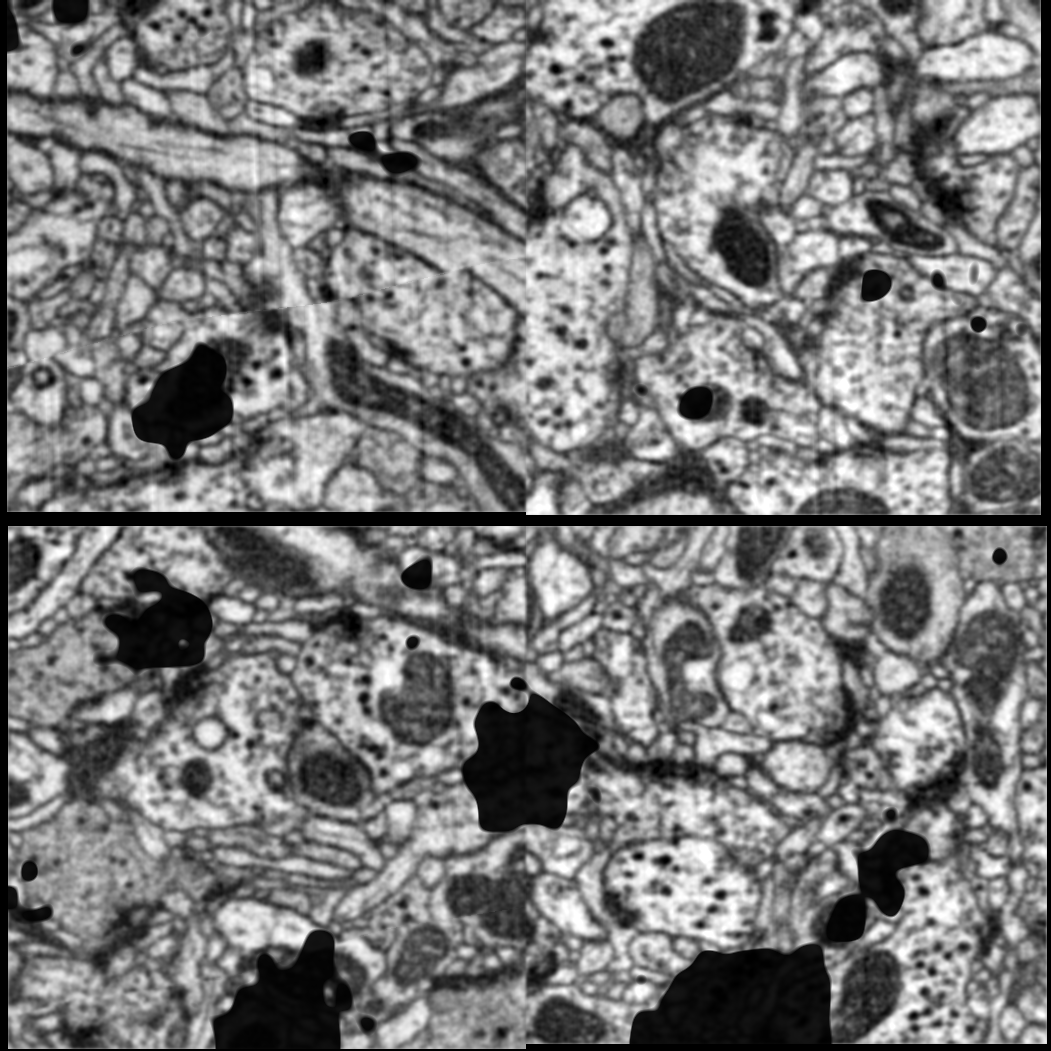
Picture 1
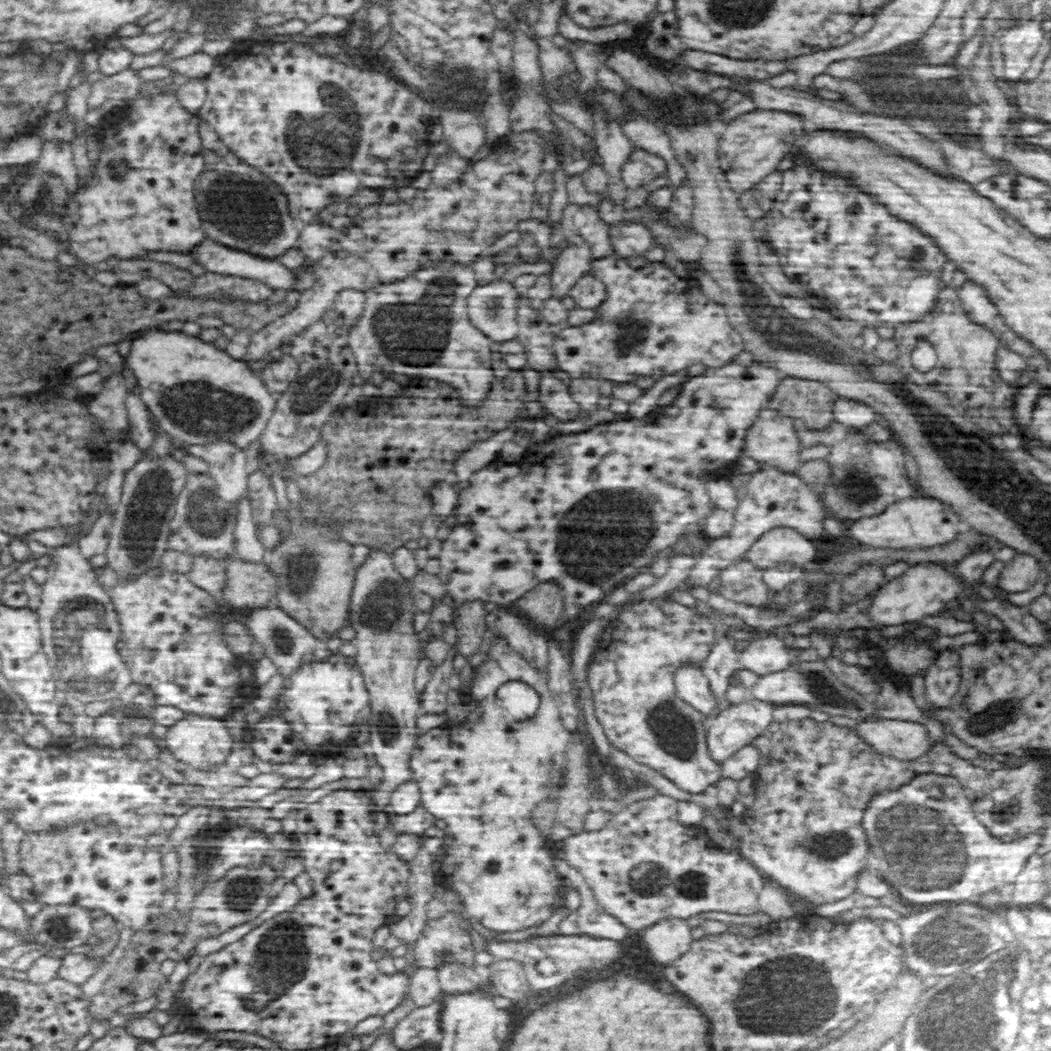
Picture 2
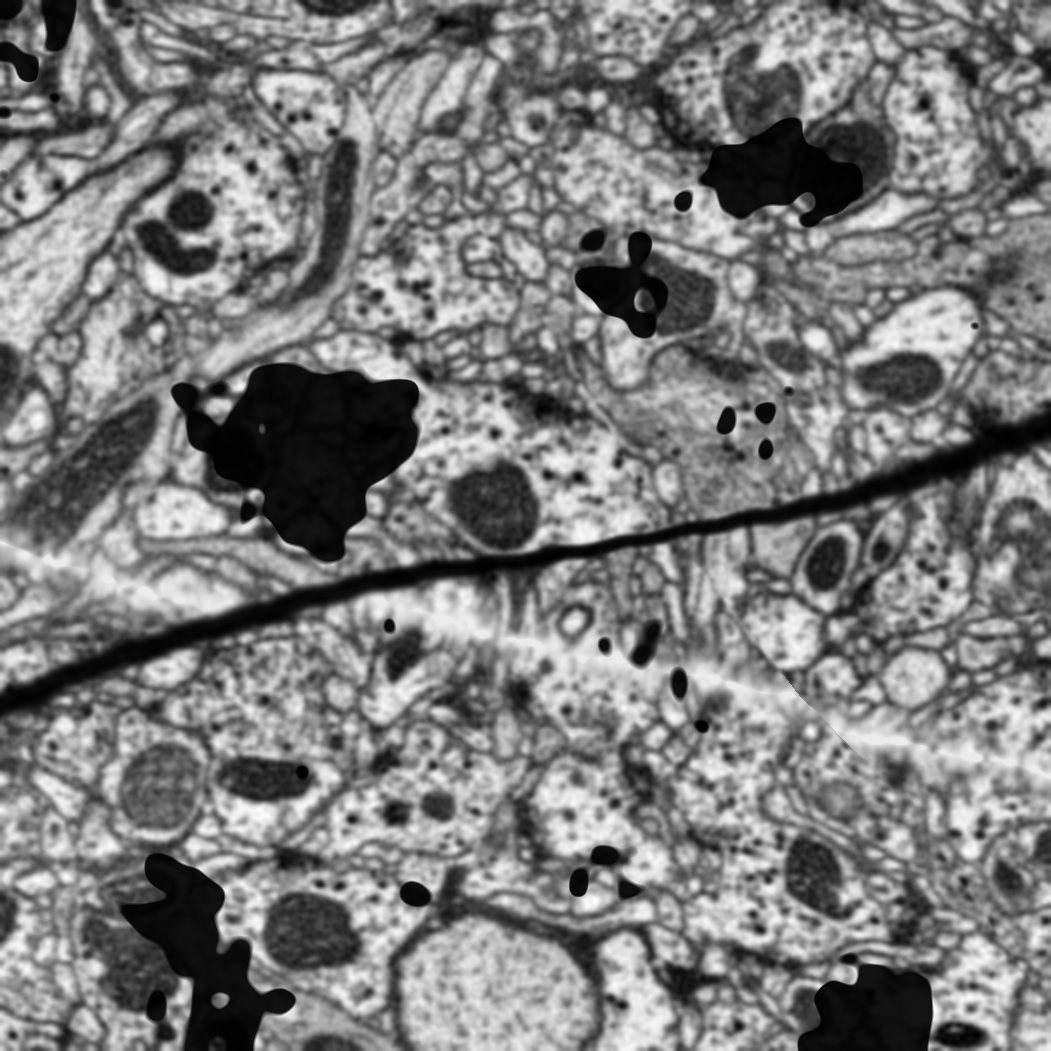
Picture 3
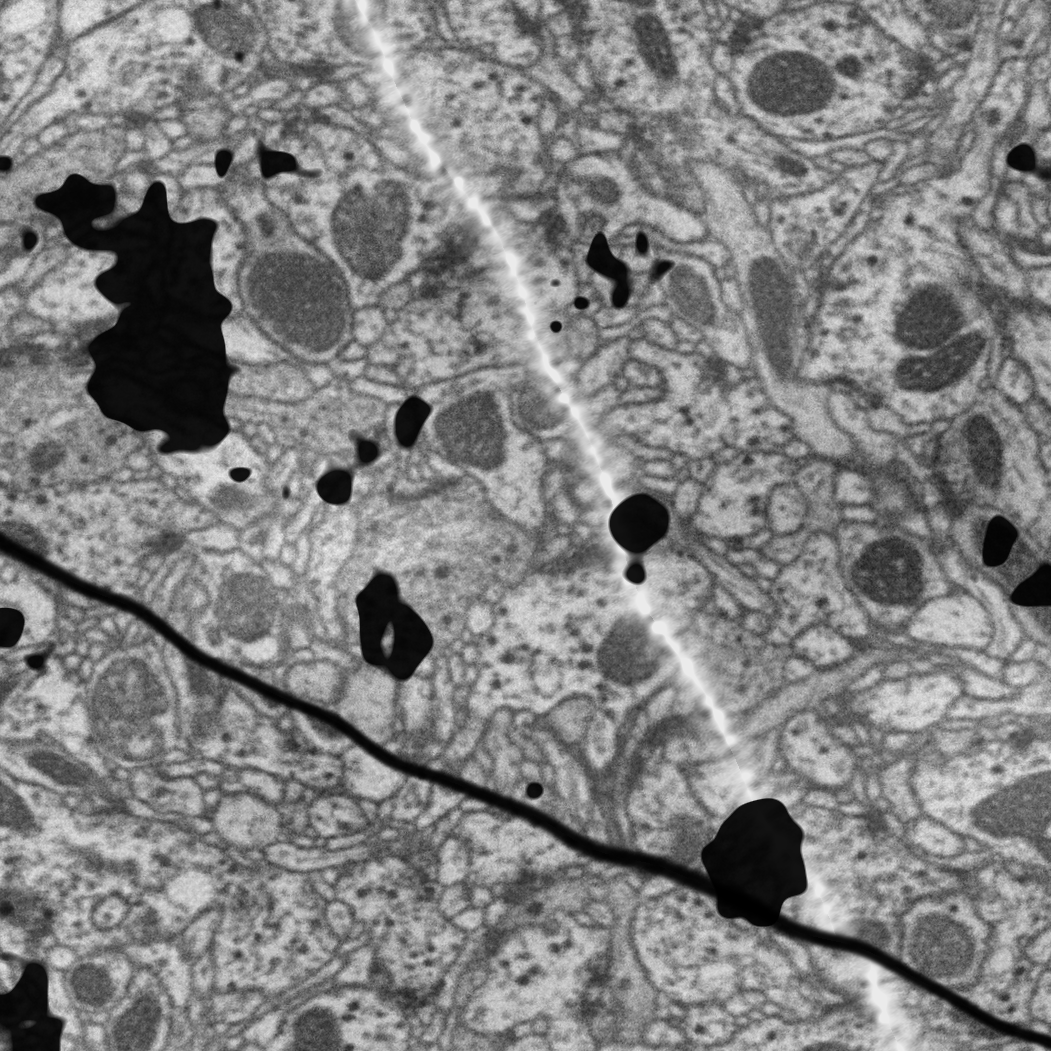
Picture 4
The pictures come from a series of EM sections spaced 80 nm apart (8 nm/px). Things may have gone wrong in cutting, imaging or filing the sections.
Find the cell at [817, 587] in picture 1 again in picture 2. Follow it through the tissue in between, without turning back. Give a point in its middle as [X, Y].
[207, 573]

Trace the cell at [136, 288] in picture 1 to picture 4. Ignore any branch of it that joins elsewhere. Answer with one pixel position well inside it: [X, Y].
[600, 372]

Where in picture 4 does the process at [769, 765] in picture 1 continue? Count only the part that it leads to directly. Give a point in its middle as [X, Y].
[245, 822]

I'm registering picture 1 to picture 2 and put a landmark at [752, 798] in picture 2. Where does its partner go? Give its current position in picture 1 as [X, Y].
[818, 329]

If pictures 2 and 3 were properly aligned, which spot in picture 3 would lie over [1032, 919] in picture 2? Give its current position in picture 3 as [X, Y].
[57, 866]

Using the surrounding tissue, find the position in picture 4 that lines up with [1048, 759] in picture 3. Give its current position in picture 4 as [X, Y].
[112, 889]

